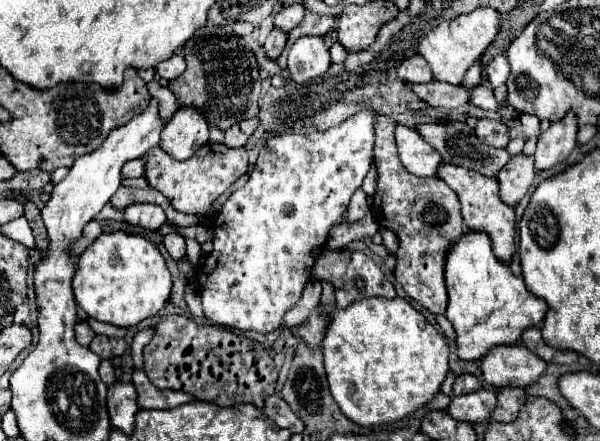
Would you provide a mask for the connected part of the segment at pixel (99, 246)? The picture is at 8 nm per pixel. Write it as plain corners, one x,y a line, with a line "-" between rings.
124,231
116,233
102,233
78,259
78,271
72,279
74,295
78,305
92,317
104,323
112,323
116,327
132,327
140,321
156,315
170,299
172,291
172,277
166,267
164,257
160,255
158,247
140,235
130,235

